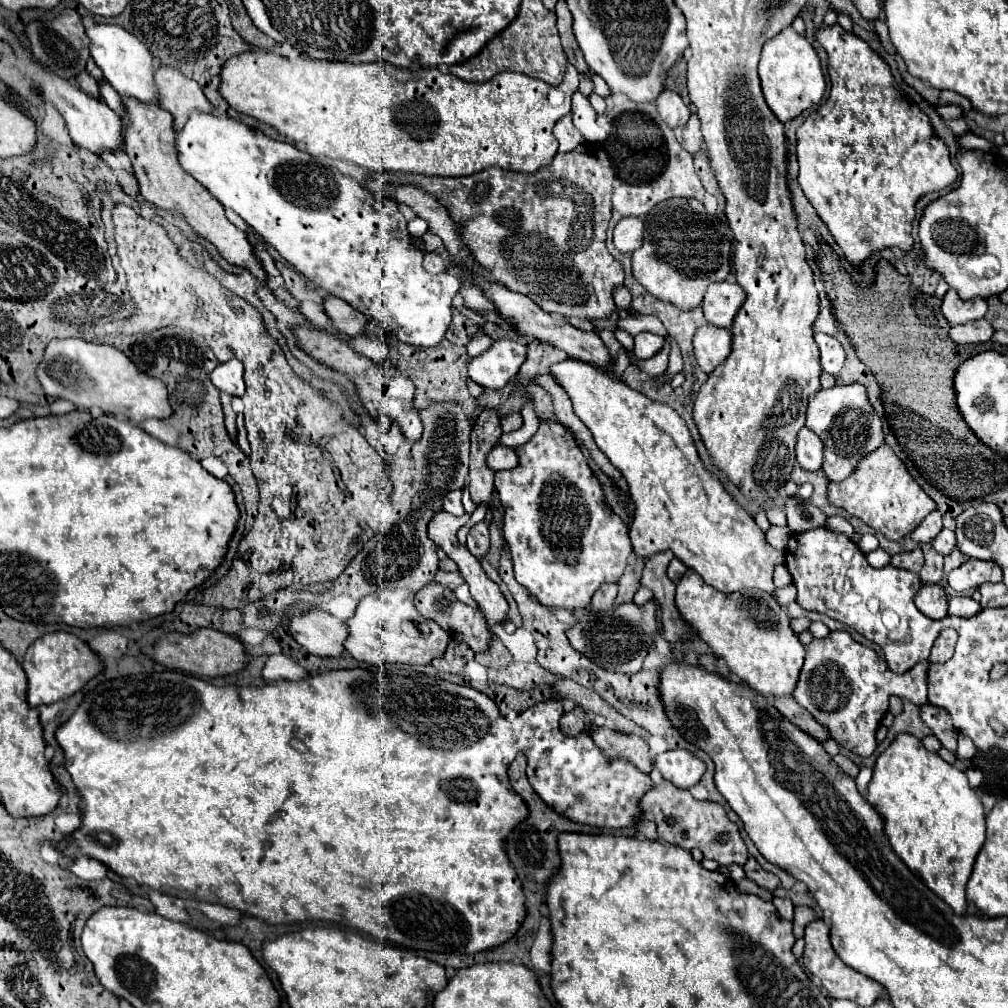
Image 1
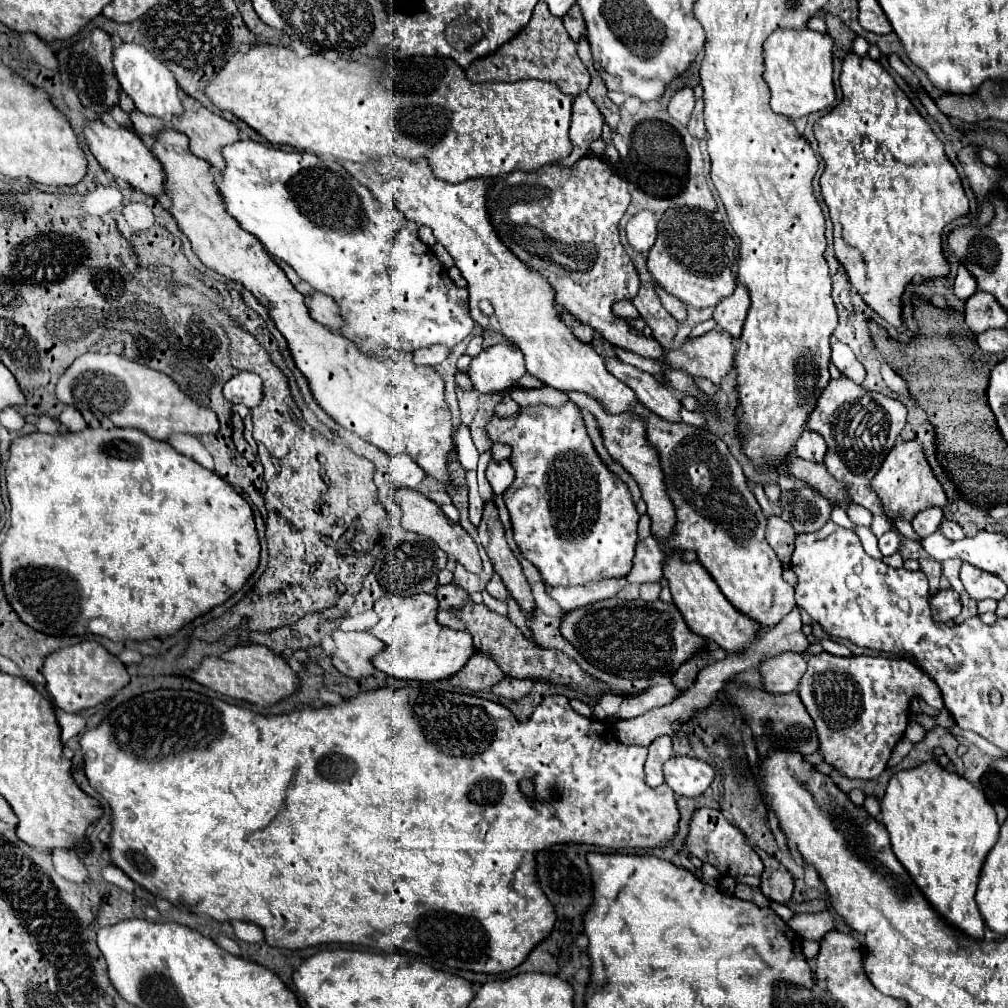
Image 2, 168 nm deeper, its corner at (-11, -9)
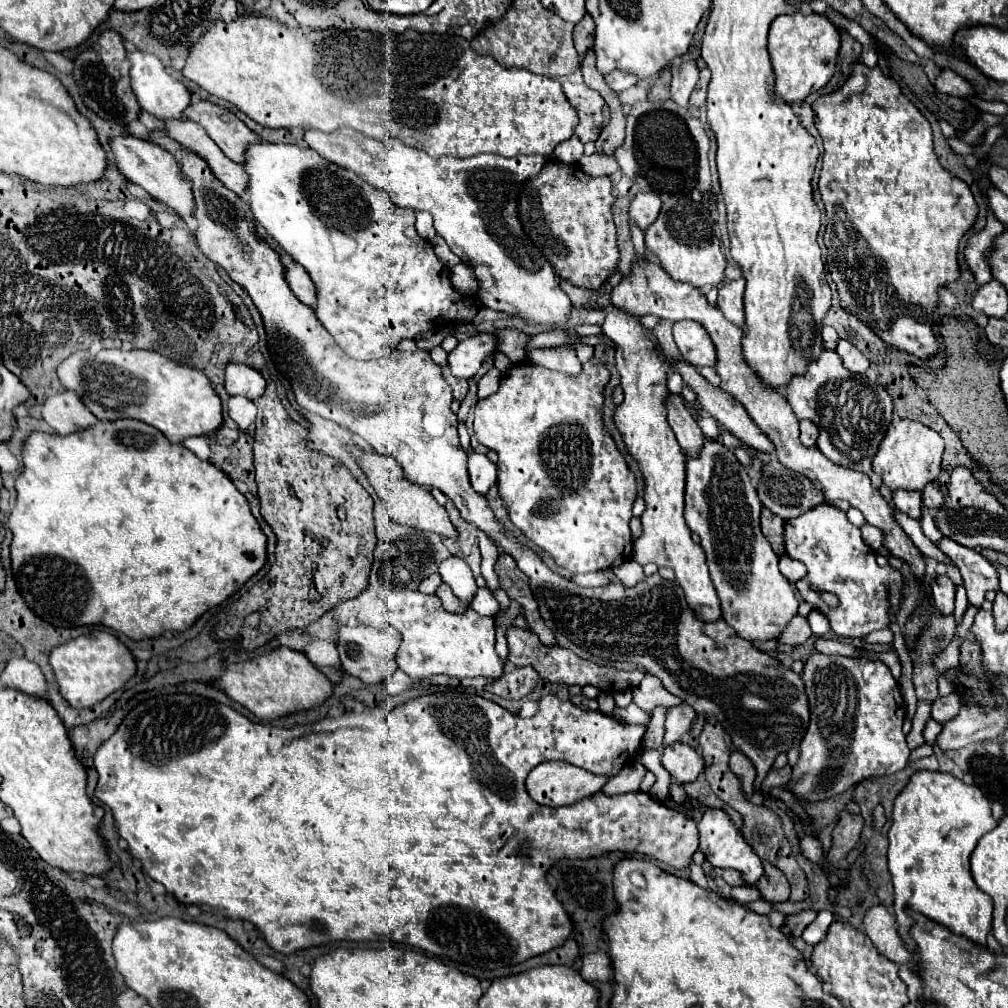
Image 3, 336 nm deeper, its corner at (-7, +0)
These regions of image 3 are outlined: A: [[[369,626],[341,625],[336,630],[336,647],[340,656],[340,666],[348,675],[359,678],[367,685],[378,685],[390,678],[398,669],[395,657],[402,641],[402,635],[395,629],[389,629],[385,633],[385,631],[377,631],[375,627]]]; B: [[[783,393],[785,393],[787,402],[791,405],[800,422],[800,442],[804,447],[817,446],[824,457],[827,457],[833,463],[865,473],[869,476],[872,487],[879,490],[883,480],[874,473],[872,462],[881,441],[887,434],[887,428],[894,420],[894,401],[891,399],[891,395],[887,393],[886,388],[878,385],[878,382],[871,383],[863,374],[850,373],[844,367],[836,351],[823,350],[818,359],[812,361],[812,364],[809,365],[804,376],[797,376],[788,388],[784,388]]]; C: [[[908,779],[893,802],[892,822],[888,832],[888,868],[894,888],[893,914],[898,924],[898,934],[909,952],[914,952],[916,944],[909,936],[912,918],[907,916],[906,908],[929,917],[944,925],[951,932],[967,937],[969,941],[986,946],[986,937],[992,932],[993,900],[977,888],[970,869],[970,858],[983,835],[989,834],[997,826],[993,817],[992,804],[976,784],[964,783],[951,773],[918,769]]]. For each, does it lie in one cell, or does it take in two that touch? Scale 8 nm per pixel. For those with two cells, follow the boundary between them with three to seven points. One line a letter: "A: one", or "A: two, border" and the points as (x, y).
A: one
B: two, border (799, 421), (811, 420), (817, 426), (818, 436), (815, 442), (816, 445)
C: one

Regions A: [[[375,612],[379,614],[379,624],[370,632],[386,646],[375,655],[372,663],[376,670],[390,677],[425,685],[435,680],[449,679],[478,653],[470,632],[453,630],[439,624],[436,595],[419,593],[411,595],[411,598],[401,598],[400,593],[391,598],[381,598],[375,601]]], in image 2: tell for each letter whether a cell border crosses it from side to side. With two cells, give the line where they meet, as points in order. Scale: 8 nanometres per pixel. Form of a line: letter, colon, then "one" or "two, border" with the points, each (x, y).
A: one

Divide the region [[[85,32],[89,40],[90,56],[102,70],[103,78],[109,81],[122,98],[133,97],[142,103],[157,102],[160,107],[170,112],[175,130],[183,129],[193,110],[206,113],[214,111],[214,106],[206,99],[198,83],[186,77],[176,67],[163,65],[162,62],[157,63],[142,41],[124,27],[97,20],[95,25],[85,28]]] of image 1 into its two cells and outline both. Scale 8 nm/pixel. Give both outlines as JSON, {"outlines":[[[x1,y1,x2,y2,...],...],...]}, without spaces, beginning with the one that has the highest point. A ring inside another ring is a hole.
{"outlines":[[[100,20,85,28,85,32,89,40,90,56,102,70,103,78,109,81,122,98,133,97,142,103,157,102,158,92,153,78,157,61,138,37,124,27,112,22,101,23]],[[158,62,154,71,153,78,158,92,157,104,170,112,173,129,183,129,193,110,206,113,214,111,214,106,206,99,200,85,176,67]]]}

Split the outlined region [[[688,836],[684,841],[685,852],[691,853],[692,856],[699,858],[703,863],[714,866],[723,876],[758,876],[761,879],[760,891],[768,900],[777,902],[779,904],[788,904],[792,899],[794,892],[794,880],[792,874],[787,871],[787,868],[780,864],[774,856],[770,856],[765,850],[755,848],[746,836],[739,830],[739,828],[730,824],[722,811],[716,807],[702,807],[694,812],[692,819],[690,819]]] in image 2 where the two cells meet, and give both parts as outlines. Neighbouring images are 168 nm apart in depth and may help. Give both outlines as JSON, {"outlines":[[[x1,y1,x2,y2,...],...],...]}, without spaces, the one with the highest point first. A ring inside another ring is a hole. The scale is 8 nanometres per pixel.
{"outlines":[[[702,807,690,819,688,836,684,841,685,852,699,858,703,863,714,866,723,876,761,876,764,865,757,855,756,848,750,844,739,828,730,824,722,811,716,807]],[[756,848,756,851,764,865,763,873,760,876,761,893,770,901,788,904,794,892,792,874,774,856,767,854,765,850]]]}

